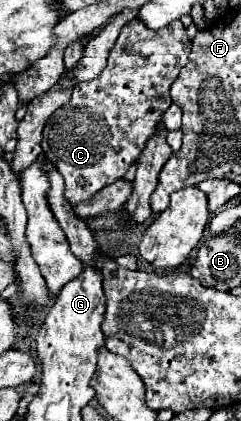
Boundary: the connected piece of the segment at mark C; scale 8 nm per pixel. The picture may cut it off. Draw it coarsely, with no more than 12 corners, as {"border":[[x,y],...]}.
{"border":[[133,18],[43,128],[71,206],[123,178],[171,106],[185,26]]}

